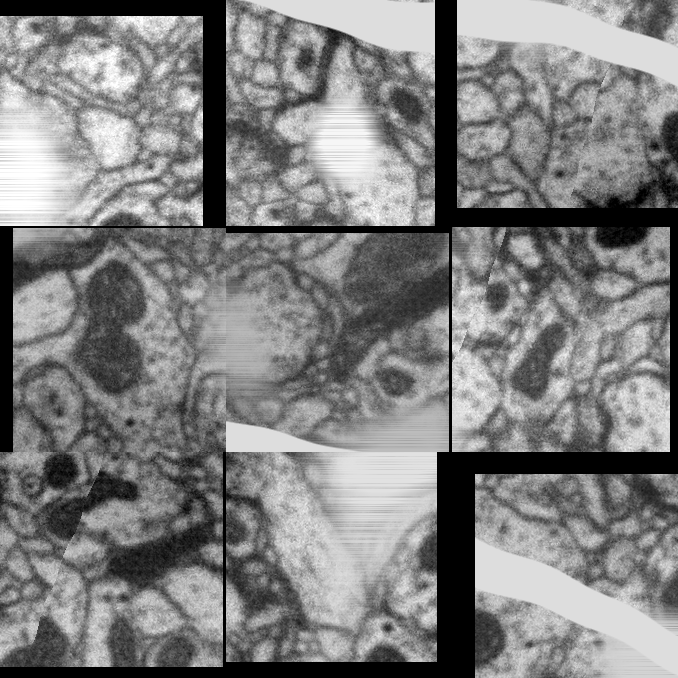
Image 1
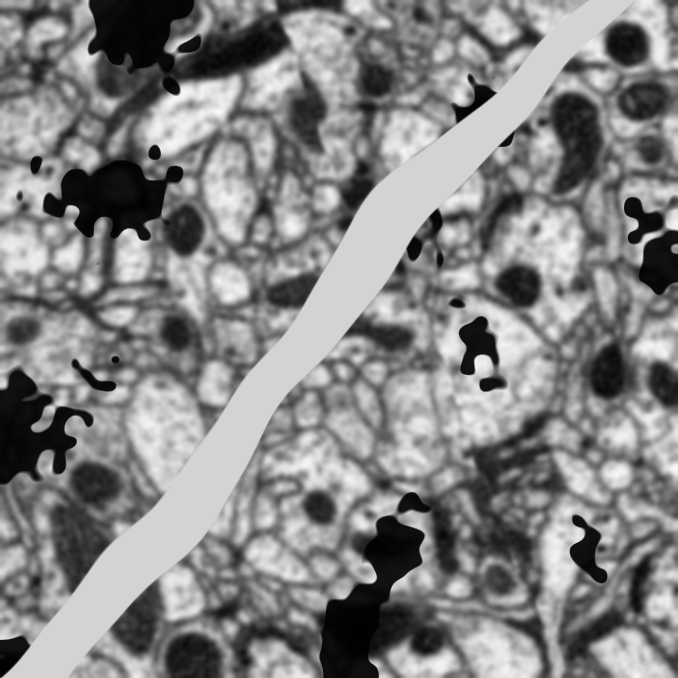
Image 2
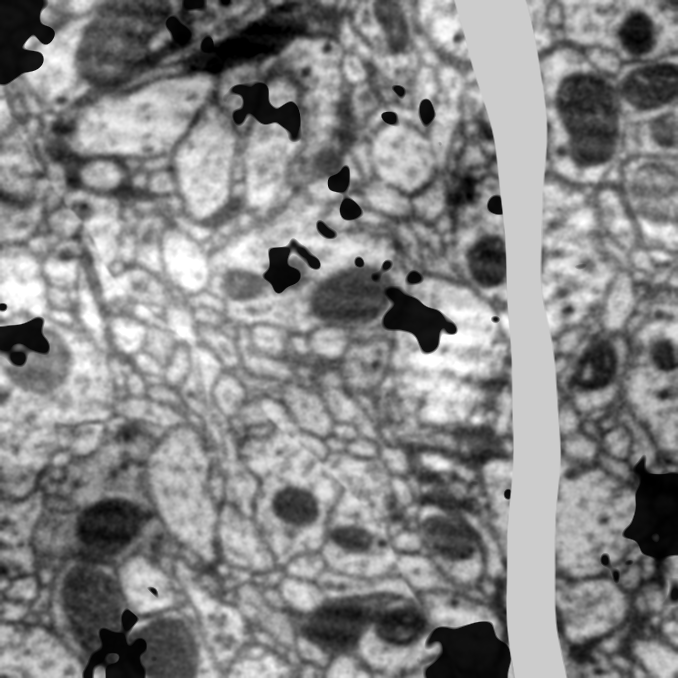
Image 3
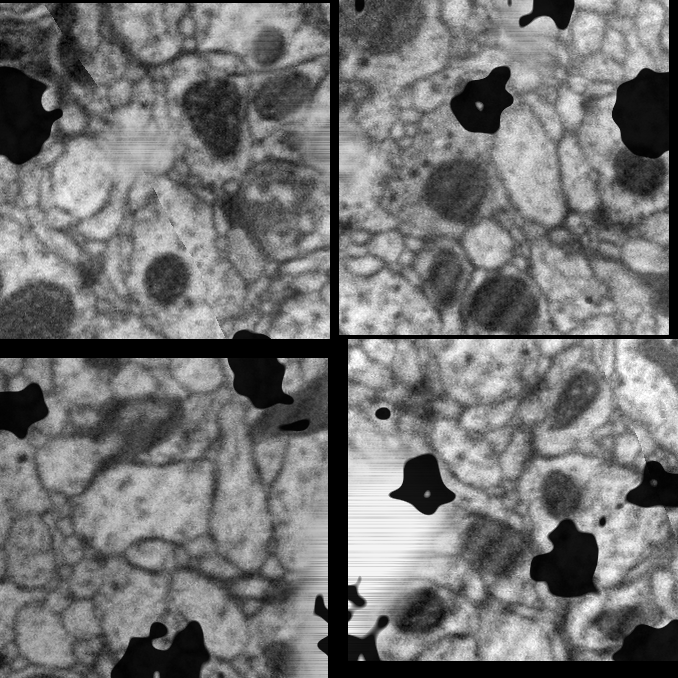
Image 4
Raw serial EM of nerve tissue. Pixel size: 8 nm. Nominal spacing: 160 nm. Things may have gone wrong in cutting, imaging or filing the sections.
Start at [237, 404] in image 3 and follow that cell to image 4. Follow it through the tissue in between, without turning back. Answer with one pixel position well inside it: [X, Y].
[589, 28]

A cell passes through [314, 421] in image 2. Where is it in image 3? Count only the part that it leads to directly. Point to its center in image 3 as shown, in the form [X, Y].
[255, 362]

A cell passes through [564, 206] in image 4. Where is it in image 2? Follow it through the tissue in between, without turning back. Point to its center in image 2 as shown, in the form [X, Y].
[165, 424]

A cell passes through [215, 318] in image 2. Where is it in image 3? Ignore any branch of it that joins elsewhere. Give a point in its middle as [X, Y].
[214, 338]

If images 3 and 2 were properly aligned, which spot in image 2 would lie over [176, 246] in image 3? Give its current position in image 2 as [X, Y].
[212, 254]

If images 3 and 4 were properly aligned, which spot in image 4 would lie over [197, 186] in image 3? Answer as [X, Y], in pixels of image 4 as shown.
[235, 565]

